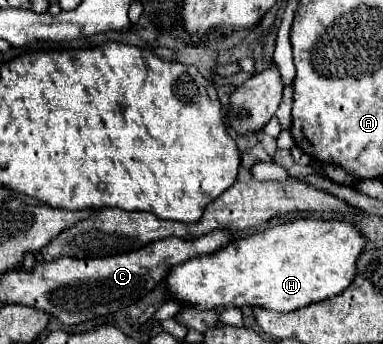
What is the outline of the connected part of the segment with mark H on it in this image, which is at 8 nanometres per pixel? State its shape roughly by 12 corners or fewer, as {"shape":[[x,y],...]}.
{"shape":[[297,218],[167,274],[211,310],[291,312],[347,290],[365,236]]}

